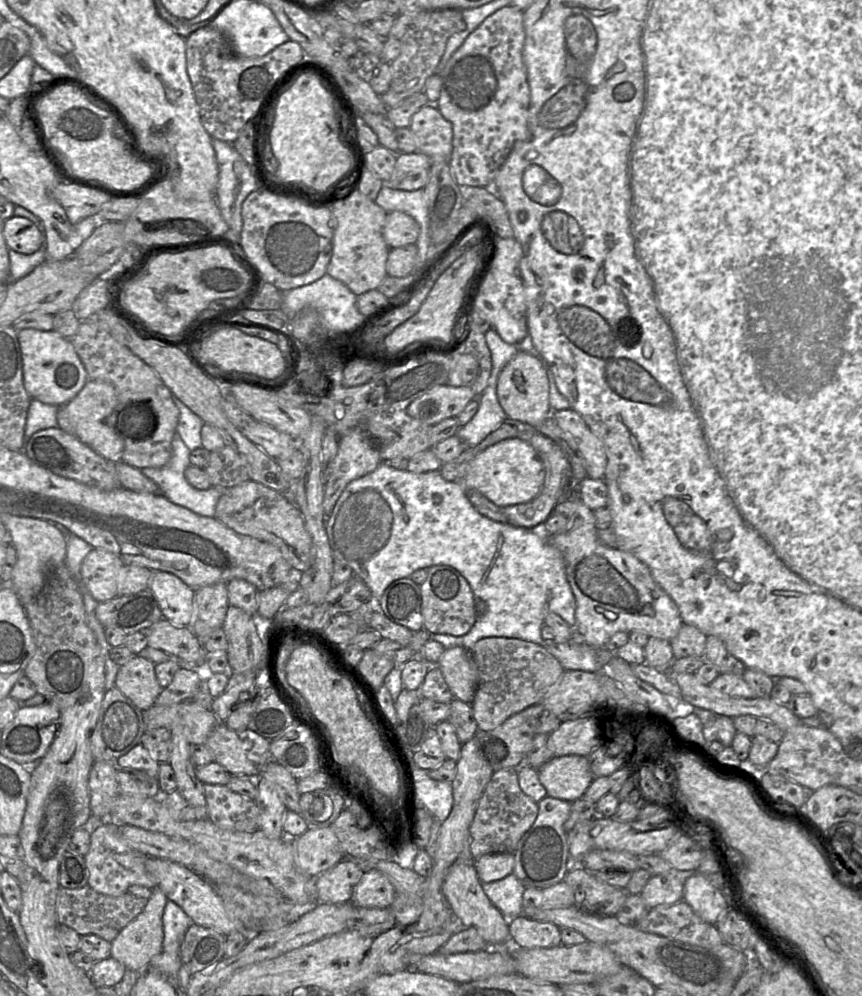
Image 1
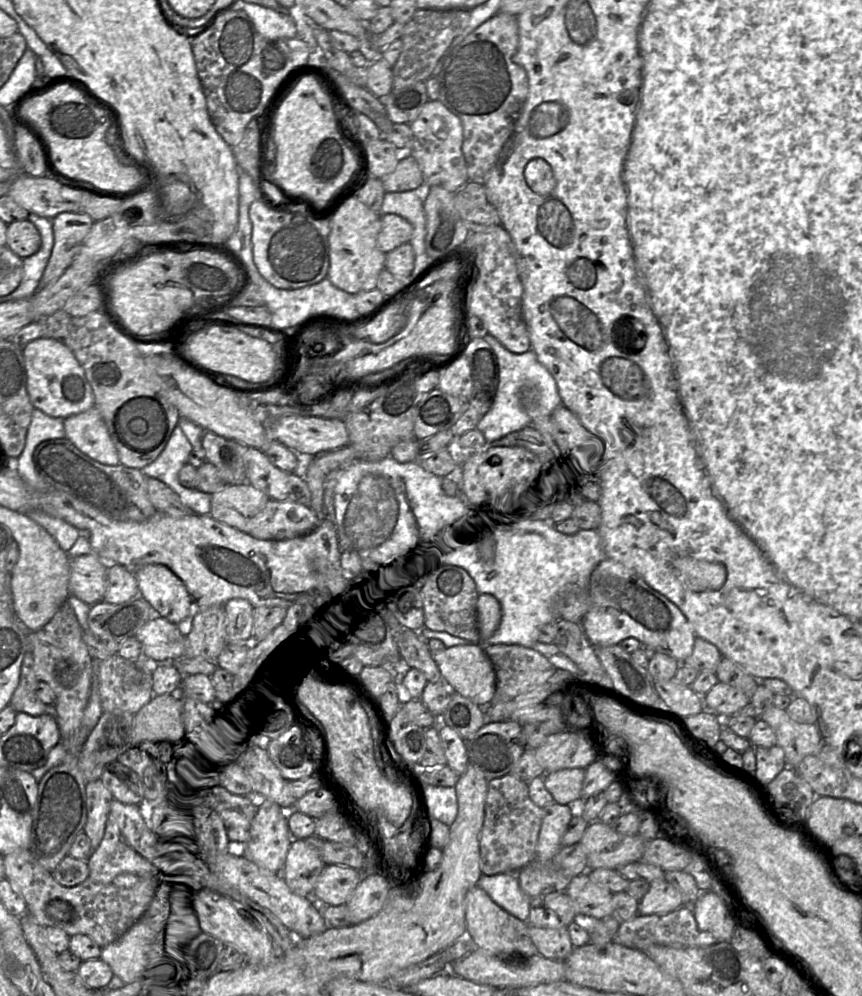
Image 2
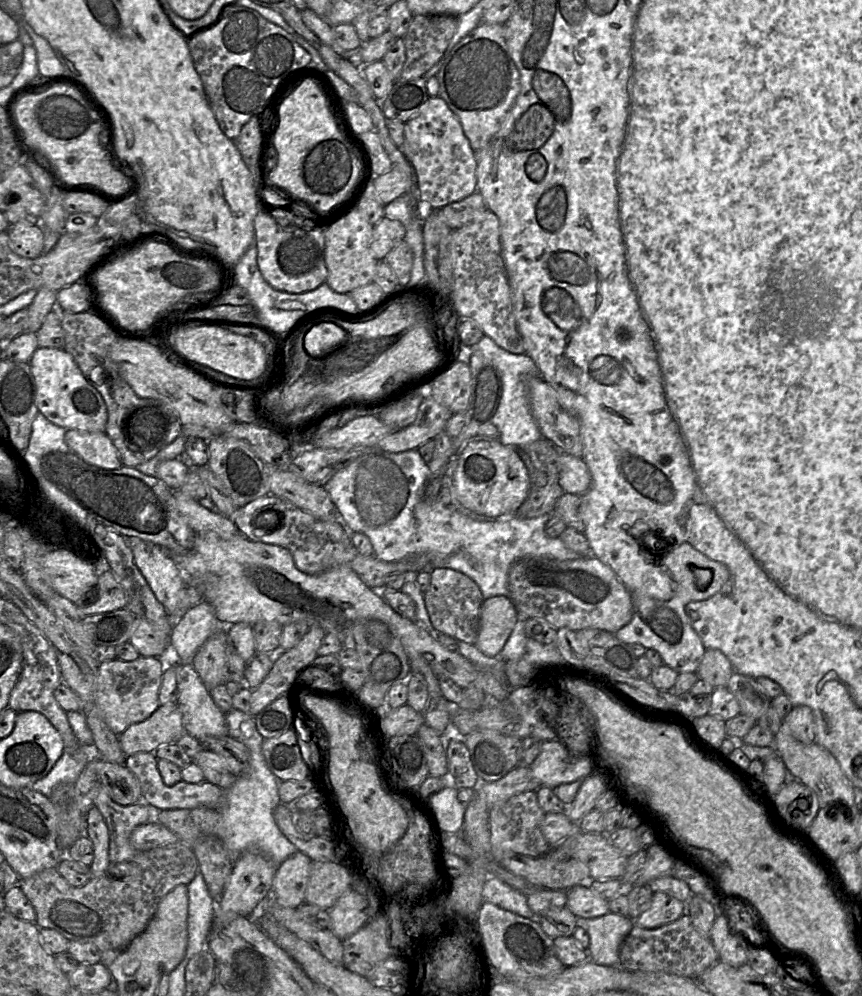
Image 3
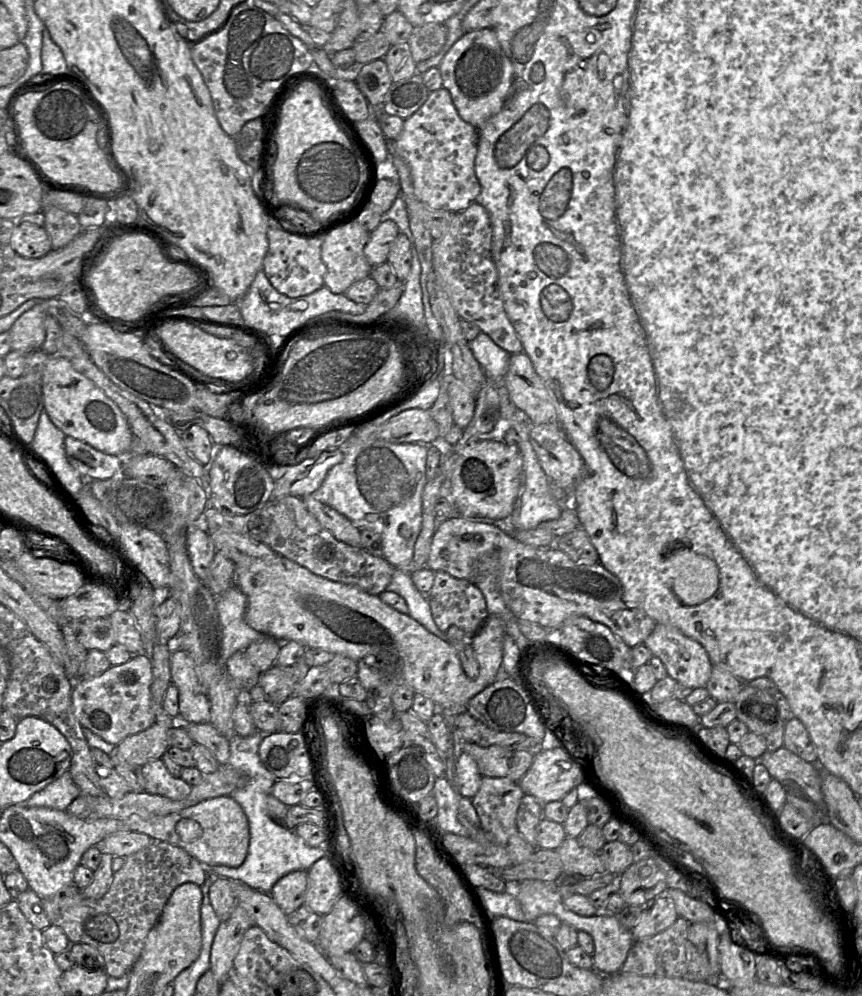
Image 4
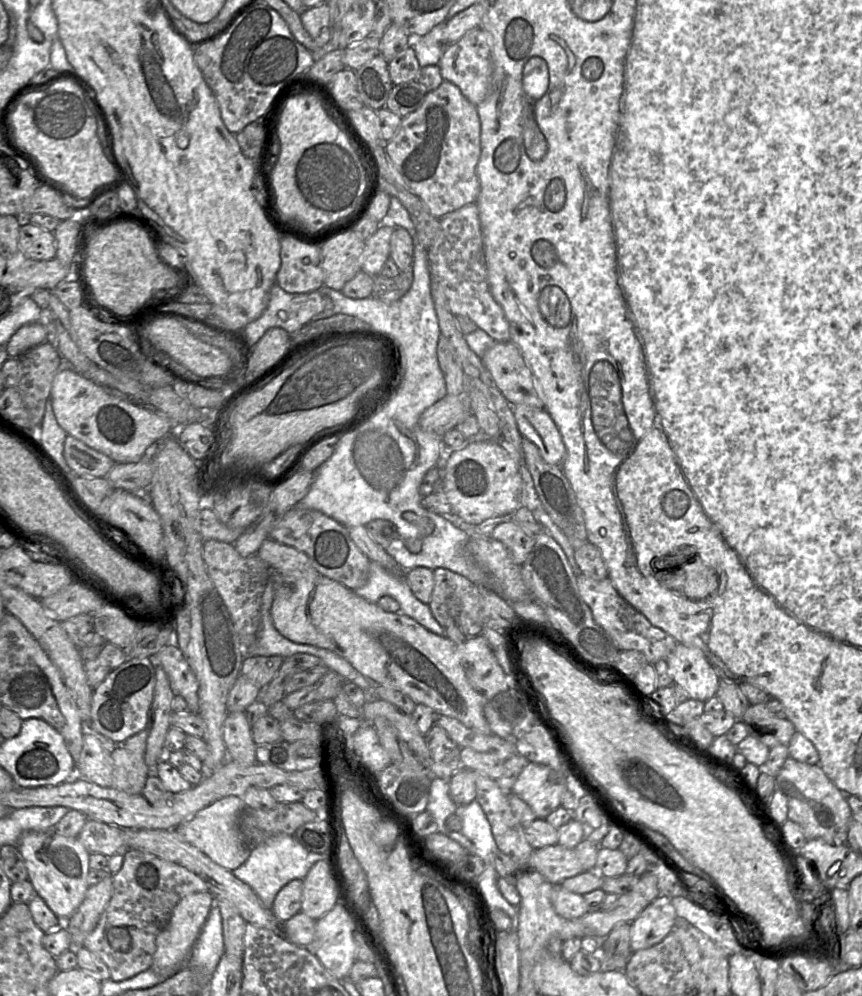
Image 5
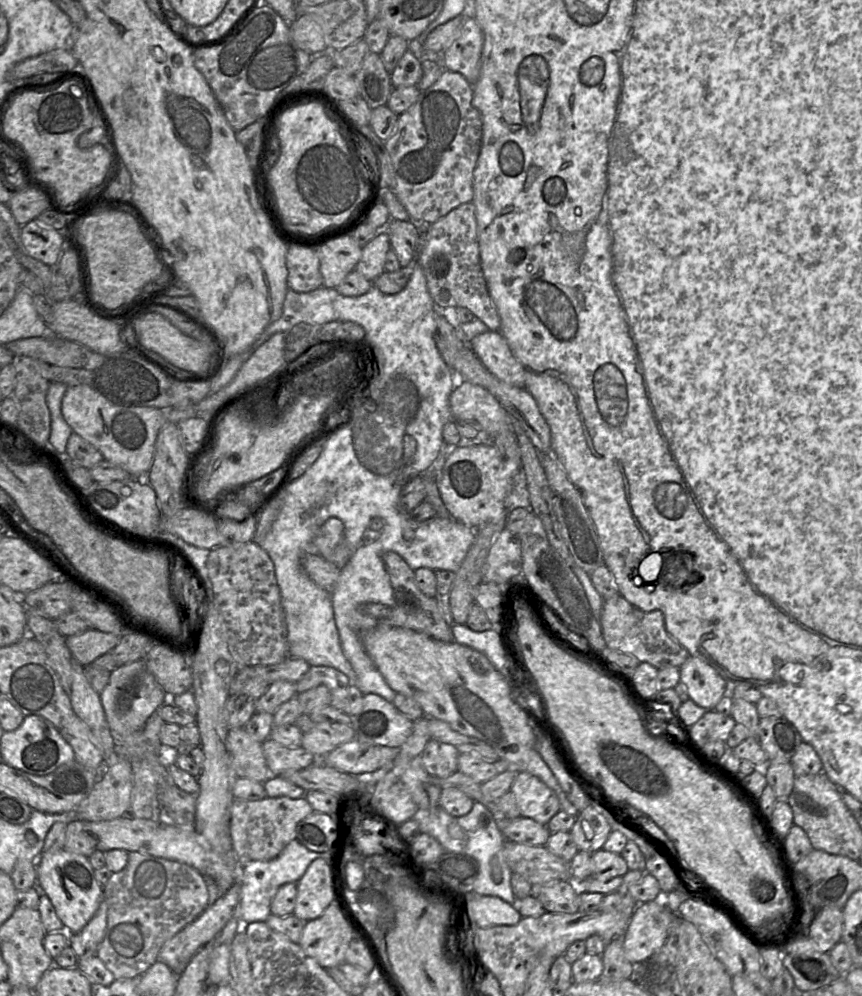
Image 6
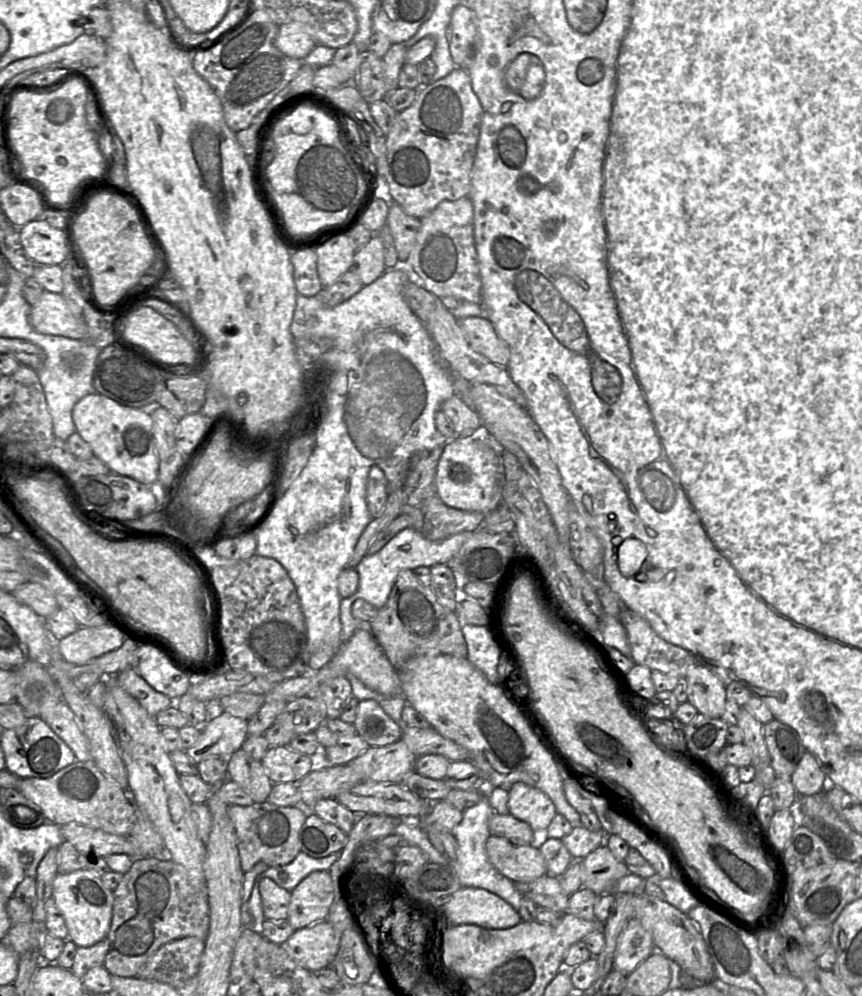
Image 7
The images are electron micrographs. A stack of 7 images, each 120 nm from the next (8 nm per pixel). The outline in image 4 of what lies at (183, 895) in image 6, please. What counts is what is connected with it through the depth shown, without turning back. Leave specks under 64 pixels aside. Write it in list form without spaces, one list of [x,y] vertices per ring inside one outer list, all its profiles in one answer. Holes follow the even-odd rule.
[[[156,841],[126,857],[124,866],[113,874],[107,893],[98,900],[86,898],[75,884],[69,884],[55,894],[42,899],[52,925],[60,927],[72,943],[89,944],[103,956],[104,970],[110,977],[119,978],[129,973],[139,959],[146,938],[158,922],[172,892],[179,885],[192,882],[201,886],[207,878],[207,868],[184,849],[165,841]]]

